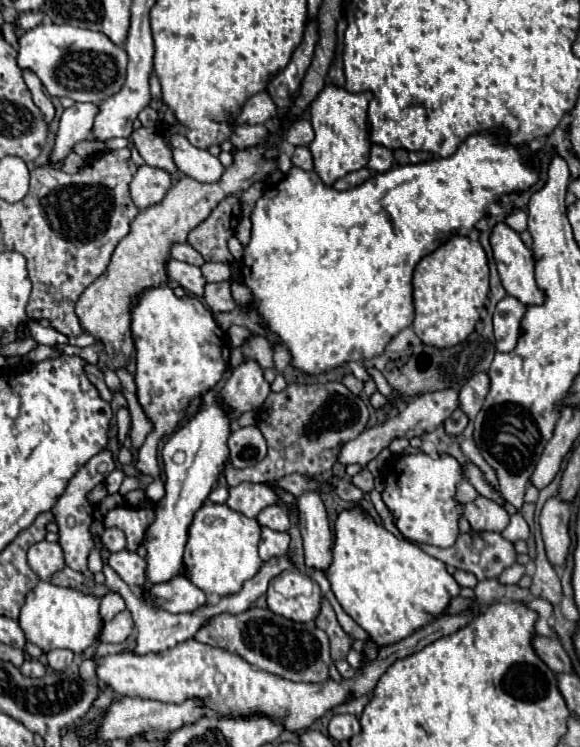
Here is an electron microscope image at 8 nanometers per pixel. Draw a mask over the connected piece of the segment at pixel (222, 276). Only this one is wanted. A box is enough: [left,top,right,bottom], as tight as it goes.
[201,263,231,283]

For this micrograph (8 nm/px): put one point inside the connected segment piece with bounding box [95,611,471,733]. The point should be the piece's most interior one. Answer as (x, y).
(227, 686)

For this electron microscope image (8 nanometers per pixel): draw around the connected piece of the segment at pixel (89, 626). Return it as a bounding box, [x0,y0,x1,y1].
[19,581,101,653]

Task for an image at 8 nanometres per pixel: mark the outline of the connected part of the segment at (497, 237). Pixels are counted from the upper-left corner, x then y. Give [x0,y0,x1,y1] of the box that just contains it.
[489,223,543,305]

